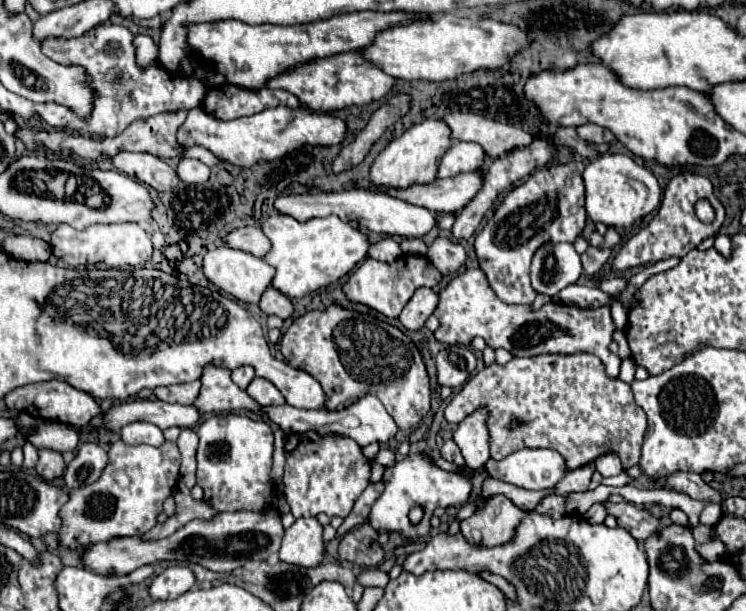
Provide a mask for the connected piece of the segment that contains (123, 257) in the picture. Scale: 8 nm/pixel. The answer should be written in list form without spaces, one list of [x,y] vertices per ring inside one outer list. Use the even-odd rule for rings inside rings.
[[[111,223],[111,225],[91,225],[83,231],[73,229],[71,225],[57,225],[51,235],[51,249],[53,255],[69,263],[71,267],[77,265],[105,264],[111,269],[127,269],[145,265],[153,255],[153,243],[147,231],[143,231],[137,223]]]

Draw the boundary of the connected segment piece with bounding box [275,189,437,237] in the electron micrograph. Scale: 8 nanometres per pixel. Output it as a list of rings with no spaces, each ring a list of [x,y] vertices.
[[[349,189],[339,193],[305,193],[305,195],[283,195],[275,201],[275,209],[291,215],[299,221],[311,219],[311,217],[327,217],[327,215],[339,215],[341,219],[353,219],[361,227],[373,231],[373,233],[385,233],[385,235],[399,235],[399,237],[423,237],[435,227],[435,215],[419,205],[411,205],[403,199],[391,197],[389,193],[377,191],[377,189]]]

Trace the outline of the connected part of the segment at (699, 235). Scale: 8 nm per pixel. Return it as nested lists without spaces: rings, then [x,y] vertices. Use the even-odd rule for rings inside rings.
[[[683,173],[679,177],[673,177],[663,193],[663,201],[661,207],[657,211],[657,215],[653,217],[653,221],[643,227],[635,237],[631,237],[621,251],[615,255],[611,269],[613,271],[625,271],[631,267],[639,267],[645,263],[657,263],[661,259],[669,259],[669,257],[685,257],[691,249],[695,249],[703,239],[713,237],[725,219],[725,209],[719,203],[719,199],[713,193],[713,185],[707,177],[701,175],[693,175],[693,173]],[[699,199],[707,199],[711,203],[711,207],[715,209],[715,219],[713,223],[703,223],[697,215],[695,215],[695,203]]]

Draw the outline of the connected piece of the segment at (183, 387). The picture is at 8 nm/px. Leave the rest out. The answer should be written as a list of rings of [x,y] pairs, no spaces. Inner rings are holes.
[[[191,381],[191,383],[181,383],[181,385],[171,385],[171,387],[155,387],[153,393],[157,399],[167,401],[167,403],[181,403],[181,405],[193,405],[195,399],[199,397],[201,391],[201,381]]]

